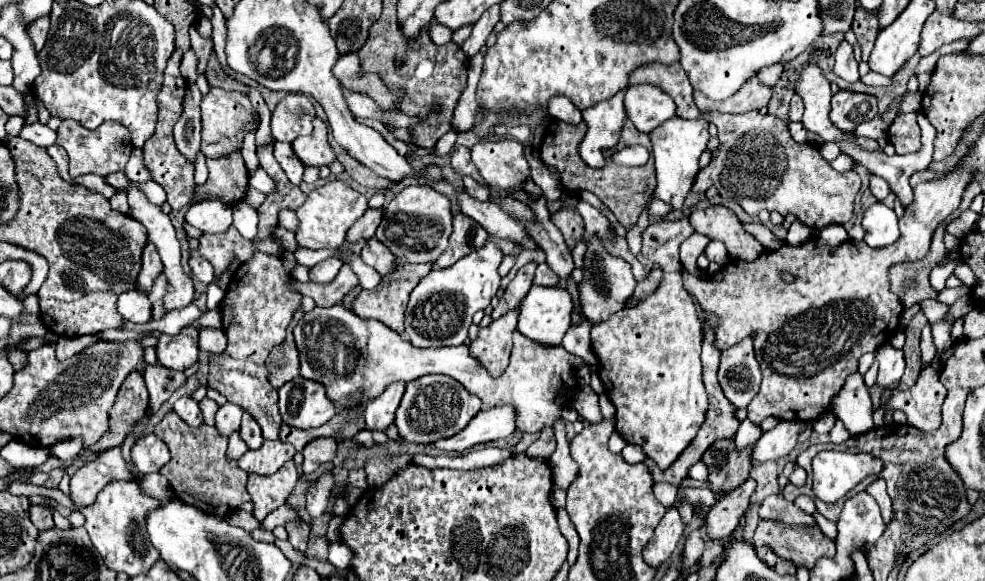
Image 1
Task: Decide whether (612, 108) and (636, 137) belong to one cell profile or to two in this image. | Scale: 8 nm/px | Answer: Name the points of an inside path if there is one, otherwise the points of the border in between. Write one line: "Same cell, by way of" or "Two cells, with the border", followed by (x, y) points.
Two cells, with the border (617, 146), (621, 136), (621, 131), (623, 131), (623, 127), (625, 126), (625, 123), (628, 120)

